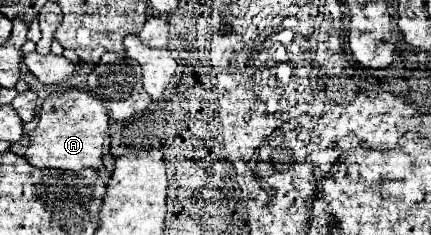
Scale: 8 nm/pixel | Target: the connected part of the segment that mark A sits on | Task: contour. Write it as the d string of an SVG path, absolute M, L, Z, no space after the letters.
M78 89L52 93L40 107L40 121L30 133L30 147L26 149L24 157L38 169L98 169L102 165L102 143L108 123L110 117L106 107L92 93Z

